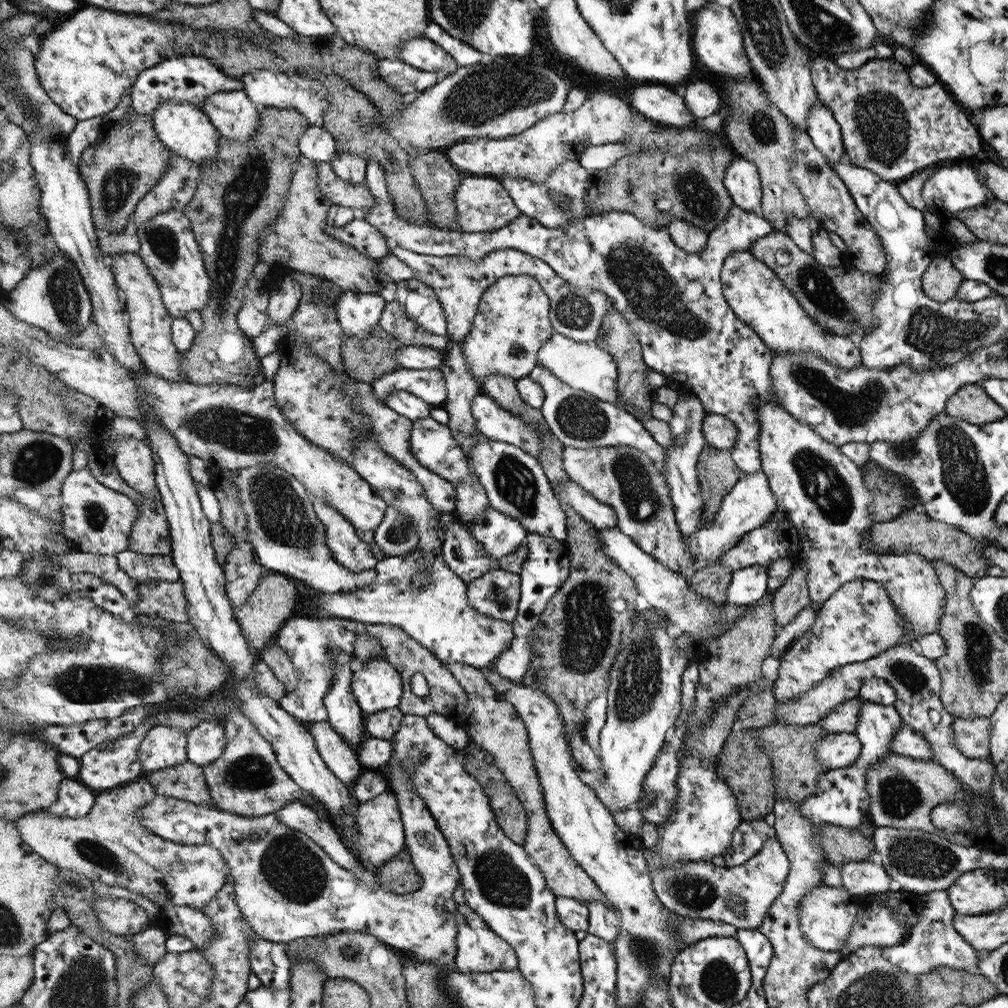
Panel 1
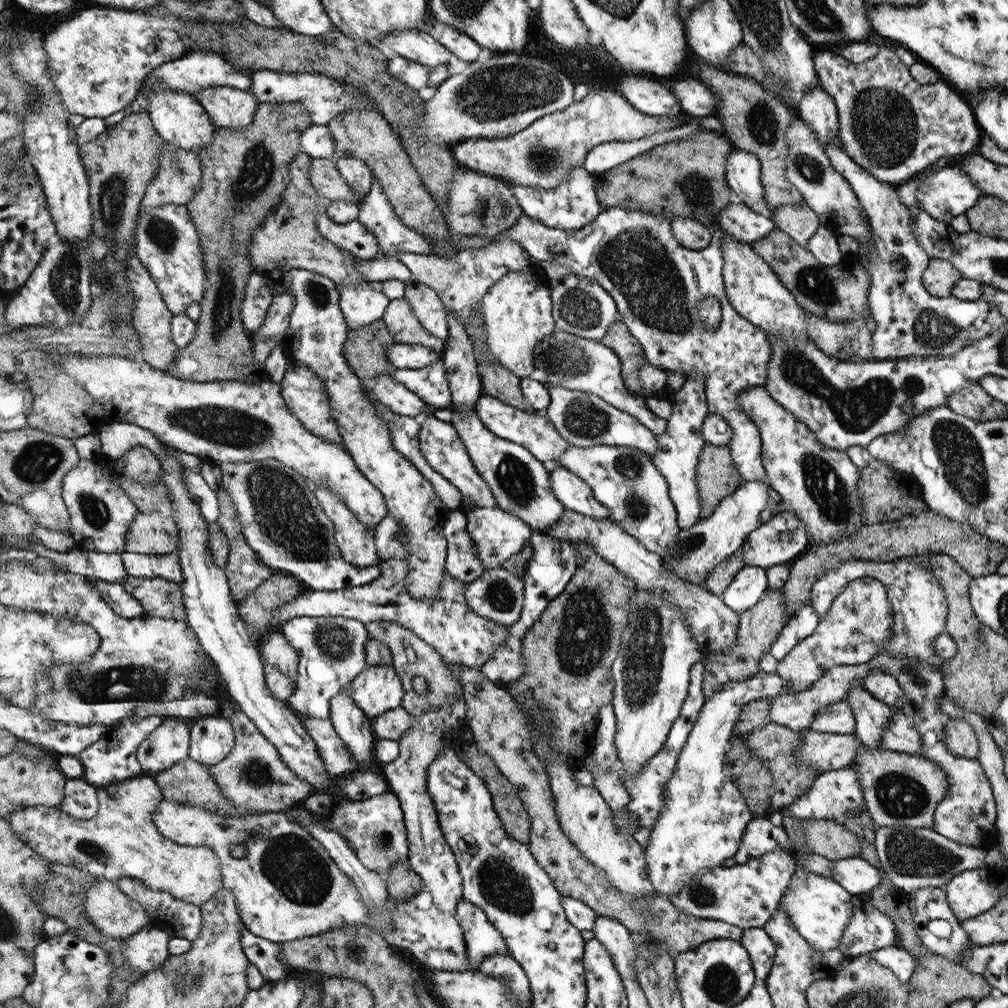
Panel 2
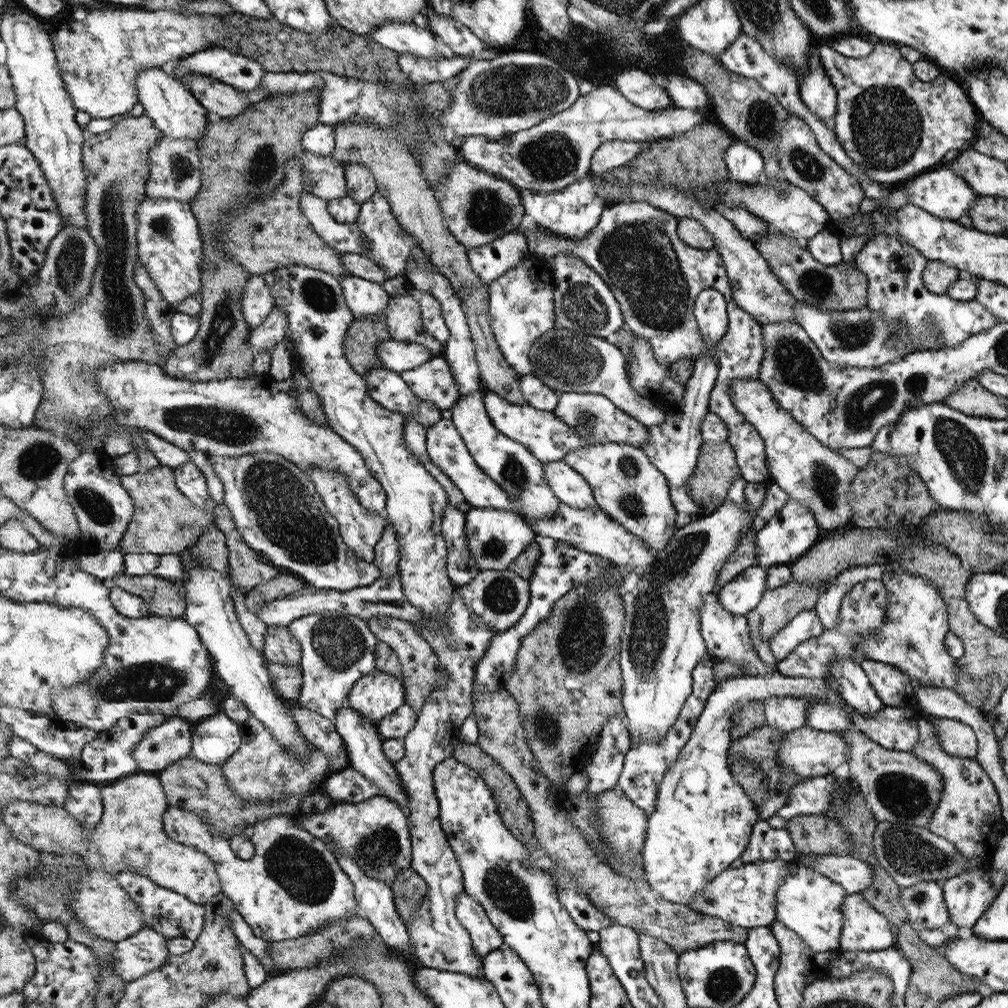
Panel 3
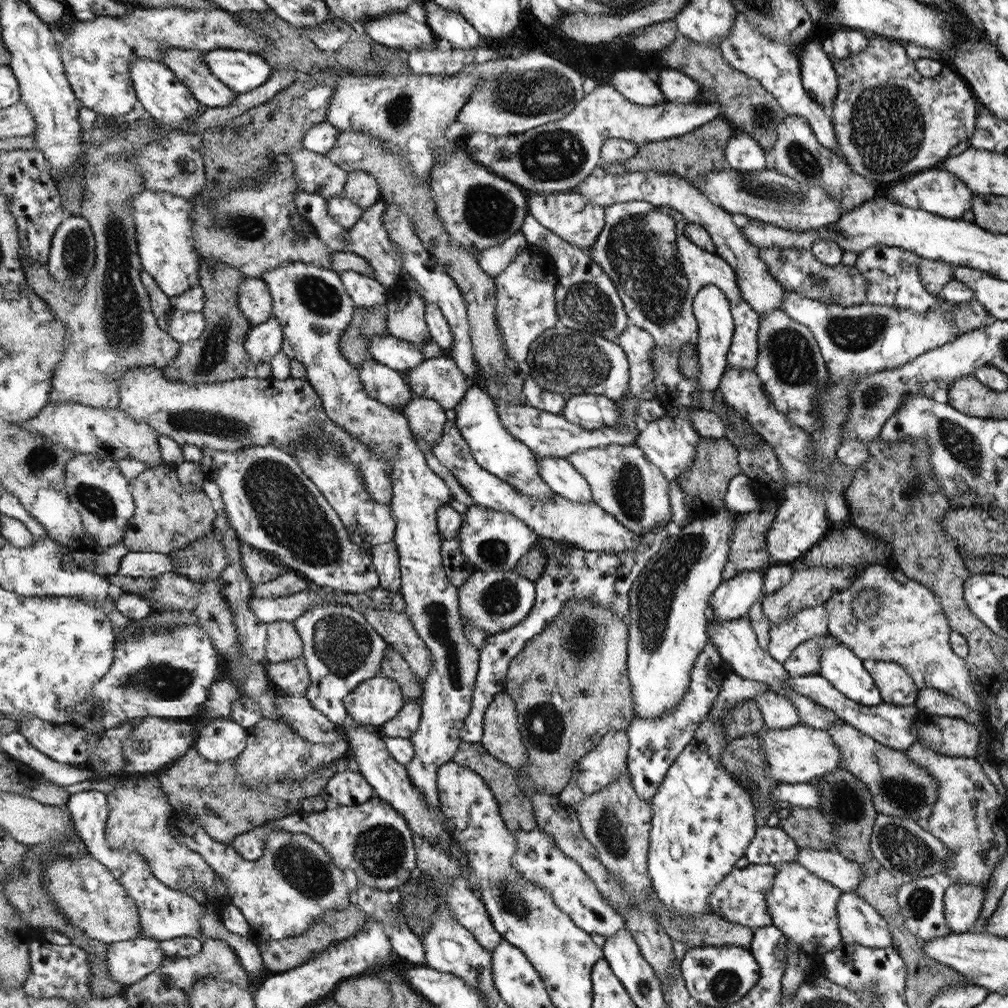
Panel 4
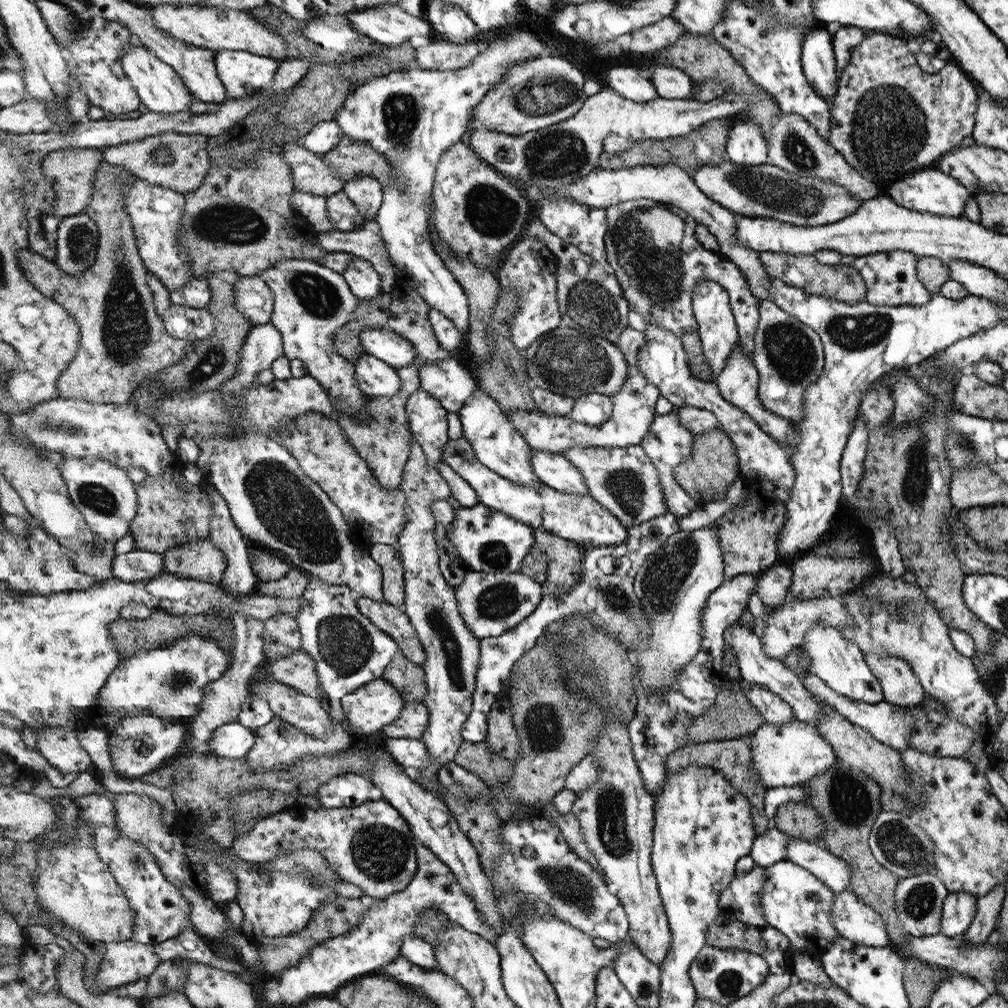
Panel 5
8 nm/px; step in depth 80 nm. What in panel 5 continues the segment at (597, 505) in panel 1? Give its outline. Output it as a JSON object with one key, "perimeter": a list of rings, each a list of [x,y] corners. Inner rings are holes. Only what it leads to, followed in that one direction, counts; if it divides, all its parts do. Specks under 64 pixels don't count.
{"perimeter":[[[532,450],[531,460],[541,483],[568,494],[589,494],[583,473],[563,454]]]}

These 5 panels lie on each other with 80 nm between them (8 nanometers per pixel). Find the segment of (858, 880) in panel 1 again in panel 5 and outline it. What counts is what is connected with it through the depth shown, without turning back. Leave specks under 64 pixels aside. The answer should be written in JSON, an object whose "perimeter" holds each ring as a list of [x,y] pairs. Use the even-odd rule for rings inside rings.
{"perimeter":[[[791,837],[785,859],[808,869],[836,893],[846,891],[850,885],[853,870],[848,862],[814,842]]]}

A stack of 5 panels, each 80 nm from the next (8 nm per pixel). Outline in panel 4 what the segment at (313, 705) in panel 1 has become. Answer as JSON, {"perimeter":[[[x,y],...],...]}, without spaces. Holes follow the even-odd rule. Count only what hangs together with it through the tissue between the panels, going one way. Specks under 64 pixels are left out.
{"perimeter":[[[324,603],[306,611],[293,622],[303,643],[302,657],[311,672],[311,684],[305,696],[320,712],[324,712],[338,727],[348,716],[346,697],[363,683],[380,674],[380,664],[386,654],[387,643],[374,631],[374,626],[362,612],[350,605]]]}

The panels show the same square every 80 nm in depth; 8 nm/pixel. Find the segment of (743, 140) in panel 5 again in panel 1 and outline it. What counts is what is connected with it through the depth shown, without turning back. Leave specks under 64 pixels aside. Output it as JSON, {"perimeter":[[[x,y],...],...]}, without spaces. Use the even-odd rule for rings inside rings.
{"perimeter":[[[734,156],[723,181],[726,191],[732,197],[732,204],[746,212],[753,212],[763,198],[759,169],[752,161]]]}

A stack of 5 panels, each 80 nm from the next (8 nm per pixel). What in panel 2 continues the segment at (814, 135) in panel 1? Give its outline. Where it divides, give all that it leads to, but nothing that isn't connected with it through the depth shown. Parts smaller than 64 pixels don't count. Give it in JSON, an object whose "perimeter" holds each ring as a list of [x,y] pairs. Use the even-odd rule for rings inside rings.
{"perimeter":[[[817,84],[802,100],[798,117],[814,130],[819,143],[839,142],[839,110],[822,84]]]}

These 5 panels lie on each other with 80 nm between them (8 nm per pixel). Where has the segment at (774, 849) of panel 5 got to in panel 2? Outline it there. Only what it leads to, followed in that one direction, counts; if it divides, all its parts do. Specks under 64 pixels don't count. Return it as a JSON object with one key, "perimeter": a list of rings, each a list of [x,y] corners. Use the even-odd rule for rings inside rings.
{"perimeter":[[[768,816],[755,817],[743,832],[739,851],[733,856],[737,864],[746,864],[751,858],[774,849],[789,853],[789,838],[782,827],[770,823]]]}

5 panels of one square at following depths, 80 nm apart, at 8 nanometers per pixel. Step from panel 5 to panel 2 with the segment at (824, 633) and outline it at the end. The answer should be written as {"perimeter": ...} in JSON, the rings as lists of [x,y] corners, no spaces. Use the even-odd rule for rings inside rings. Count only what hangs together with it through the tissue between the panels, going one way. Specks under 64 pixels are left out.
{"perimeter":[[[859,682],[848,694],[846,700],[851,704],[855,713],[854,736],[874,750],[882,744],[884,729],[897,713],[896,708],[884,704],[878,697],[872,696]]]}

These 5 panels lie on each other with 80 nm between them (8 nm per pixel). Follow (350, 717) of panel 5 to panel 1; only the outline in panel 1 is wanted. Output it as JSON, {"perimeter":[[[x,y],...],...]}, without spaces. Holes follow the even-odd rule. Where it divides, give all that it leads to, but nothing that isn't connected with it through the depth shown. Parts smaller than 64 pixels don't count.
{"perimeter":[[[372,658],[353,670],[352,694],[365,715],[399,706],[402,698],[401,674],[385,658]]]}

